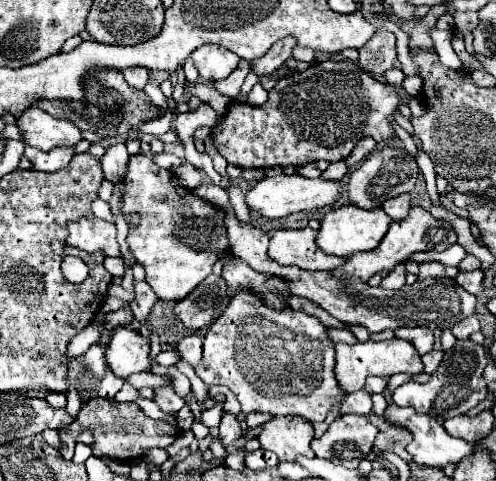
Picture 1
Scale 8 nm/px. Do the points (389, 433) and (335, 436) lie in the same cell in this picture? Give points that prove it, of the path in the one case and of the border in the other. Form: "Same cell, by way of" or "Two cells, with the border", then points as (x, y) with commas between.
Two cells, with the border (367, 416), (367, 418), (378, 428), (378, 436), (376, 437), (373, 449)

